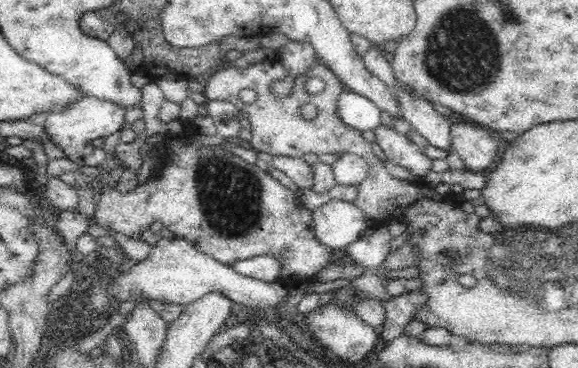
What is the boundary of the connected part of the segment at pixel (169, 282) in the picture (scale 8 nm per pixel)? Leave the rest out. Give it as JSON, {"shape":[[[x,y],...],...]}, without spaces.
{"shape":[[[162,236],[157,244],[151,247],[146,259],[137,262],[129,273],[120,275],[108,286],[108,296],[114,308],[122,301],[128,301],[130,295],[137,292],[166,304],[187,306],[212,291],[219,291],[232,298],[233,303],[253,309],[271,308],[280,302],[286,303],[289,294],[287,285],[280,282],[260,282],[236,274],[229,265],[224,265],[213,257],[196,251],[188,242],[177,238],[166,239]]]}

